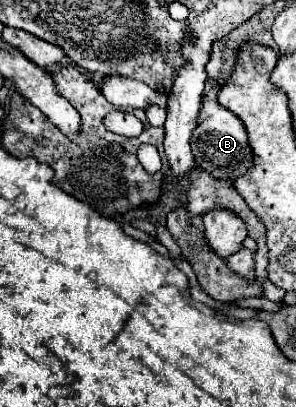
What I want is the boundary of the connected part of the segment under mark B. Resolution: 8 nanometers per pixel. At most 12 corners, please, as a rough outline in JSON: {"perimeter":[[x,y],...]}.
{"perimeter":[[202,100],[192,132],[196,164],[234,184],[254,164],[236,114]]}

